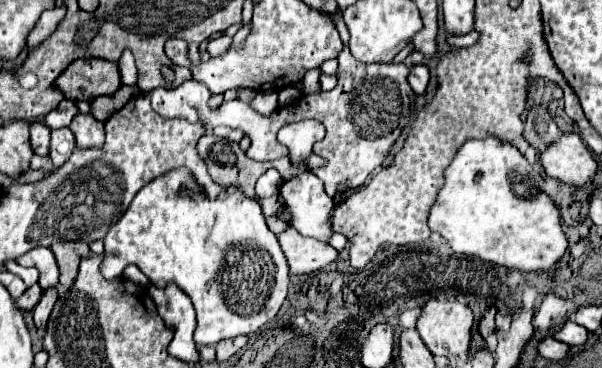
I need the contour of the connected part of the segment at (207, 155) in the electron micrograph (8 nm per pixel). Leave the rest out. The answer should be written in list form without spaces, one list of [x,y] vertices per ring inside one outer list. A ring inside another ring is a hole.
[[[206,134],[204,138],[200,138],[198,152],[206,162],[208,174],[216,184],[240,188],[250,199],[256,197],[254,190],[256,180],[268,168],[272,168],[270,162],[254,162],[246,158],[238,142],[214,134]]]

